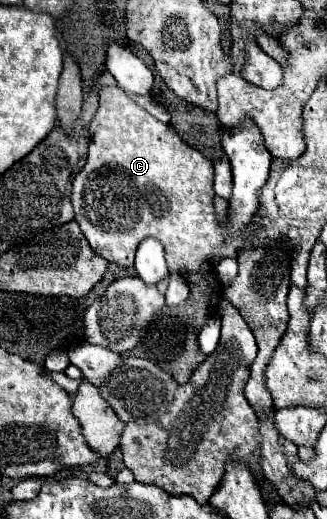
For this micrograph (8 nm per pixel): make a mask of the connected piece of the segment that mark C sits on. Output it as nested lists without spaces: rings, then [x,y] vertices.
[[[107,86],[99,92],[99,110],[93,116],[89,130],[89,154],[85,166],[73,180],[71,202],[75,208],[75,220],[95,254],[117,266],[133,266],[133,256],[141,240],[157,238],[165,248],[171,272],[183,268],[197,272],[201,264],[213,256],[227,258],[237,256],[243,250],[243,242],[249,232],[247,228],[233,240],[229,236],[229,226],[217,226],[213,205],[213,164],[201,152],[189,148],[173,126],[159,122],[119,86]]]

